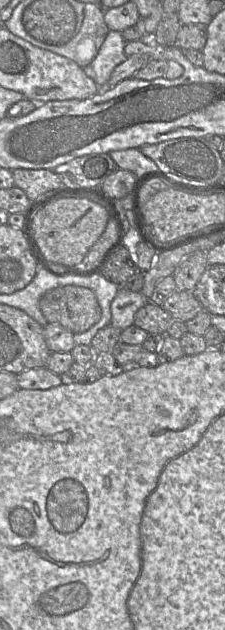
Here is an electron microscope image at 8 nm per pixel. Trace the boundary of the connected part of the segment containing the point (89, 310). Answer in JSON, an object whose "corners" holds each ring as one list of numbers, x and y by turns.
{"corners":[[63,286,45,292,39,308,47,323,58,324,73,334,83,333,101,318,101,307,92,290]]}

